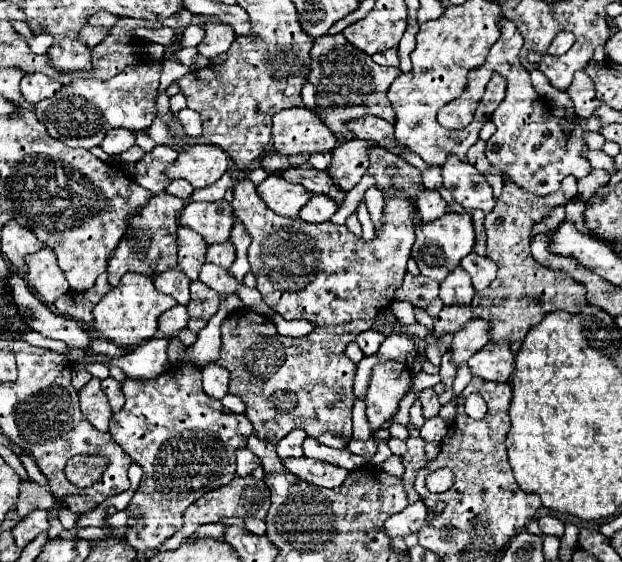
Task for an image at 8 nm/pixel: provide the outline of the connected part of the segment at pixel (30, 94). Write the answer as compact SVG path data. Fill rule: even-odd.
M24 74L20 82L22 96L30 104L38 104L44 98L52 98L60 90L60 86L62 84L58 80L52 80L44 74Z

